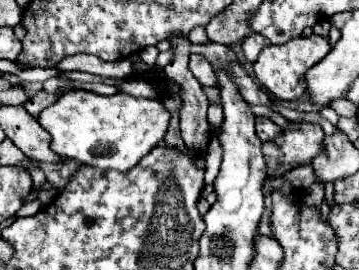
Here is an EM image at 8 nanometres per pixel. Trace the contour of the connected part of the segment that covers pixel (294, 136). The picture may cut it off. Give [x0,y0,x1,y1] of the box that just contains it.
[263,122,323,176]

